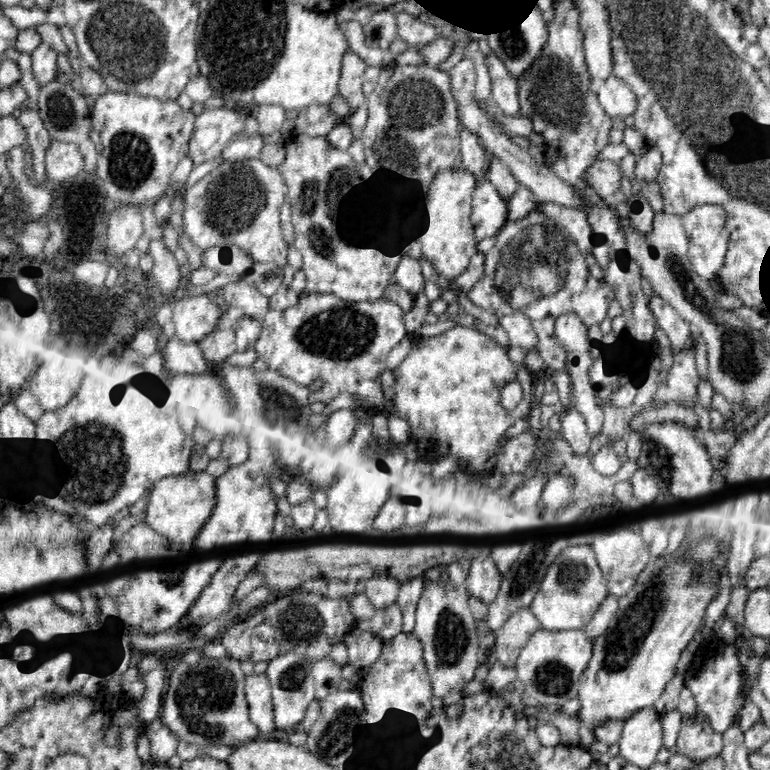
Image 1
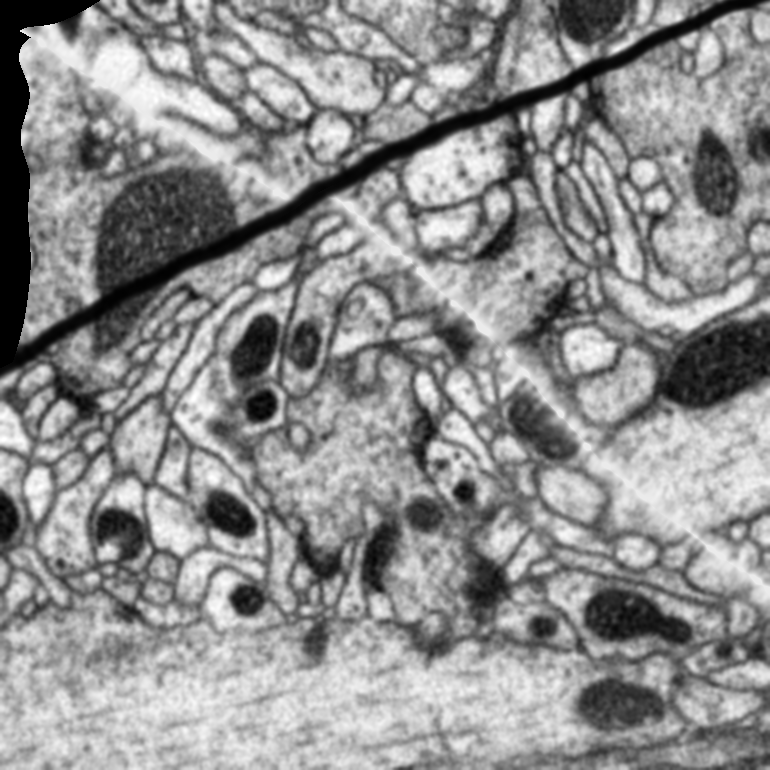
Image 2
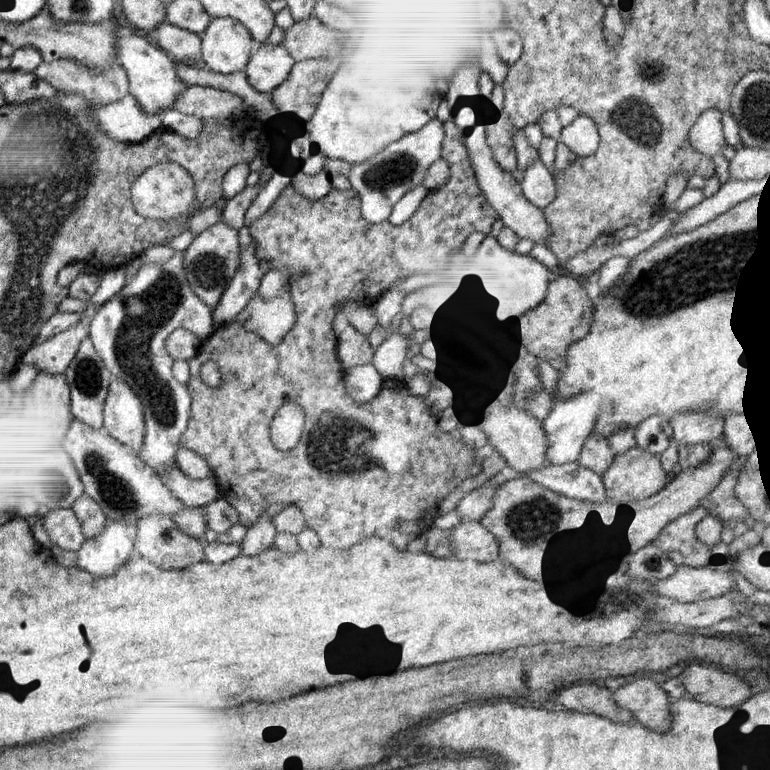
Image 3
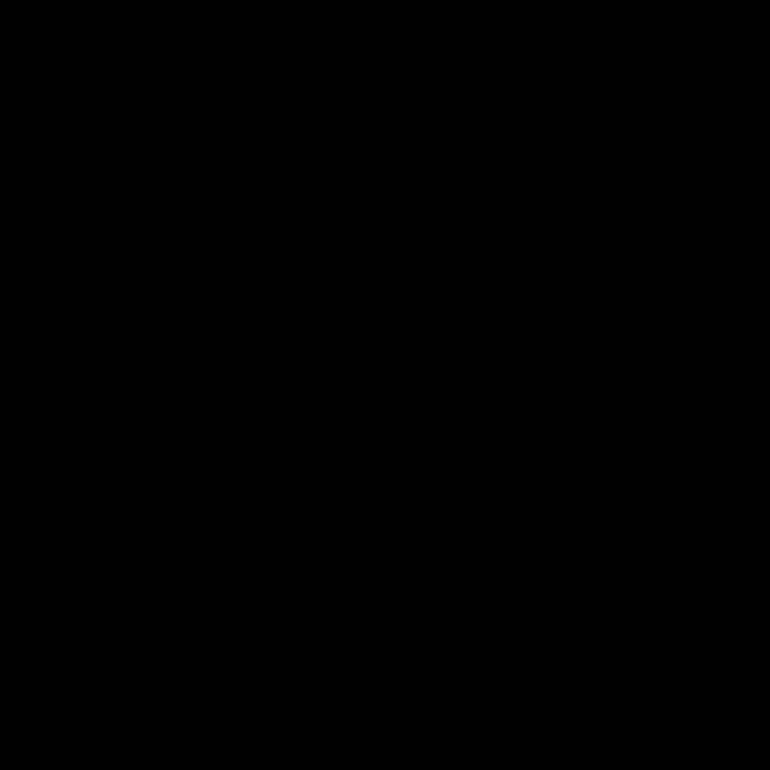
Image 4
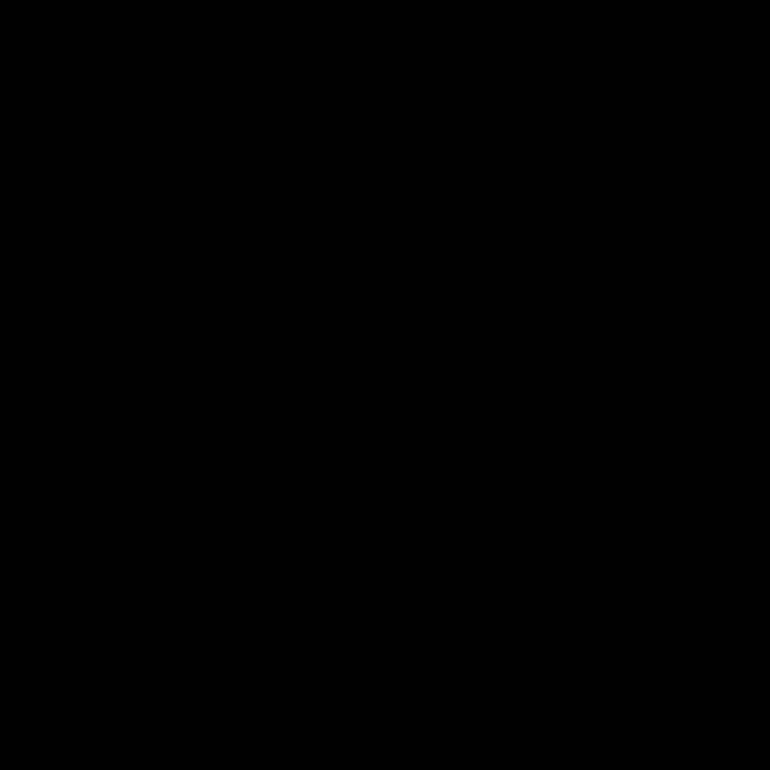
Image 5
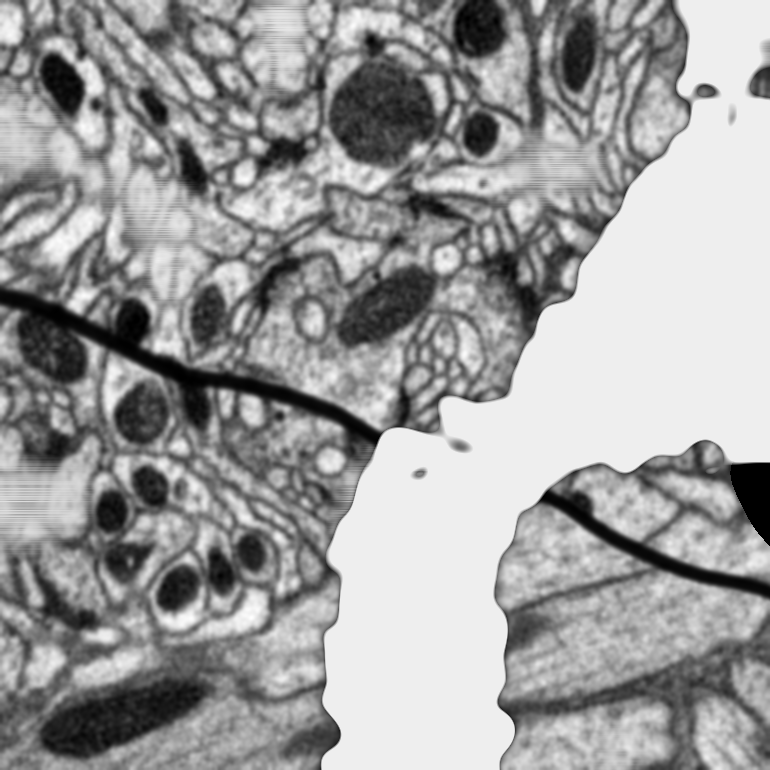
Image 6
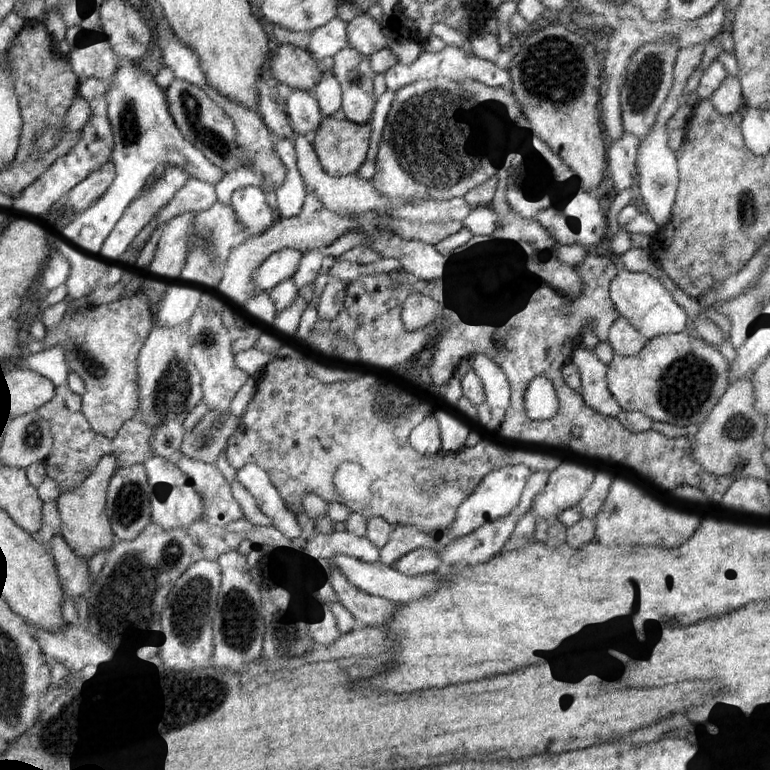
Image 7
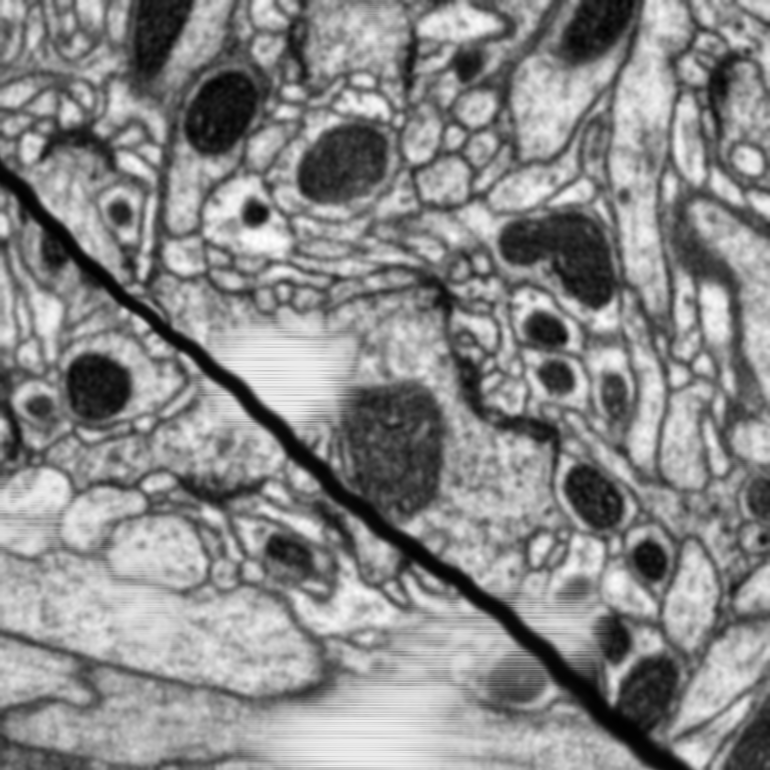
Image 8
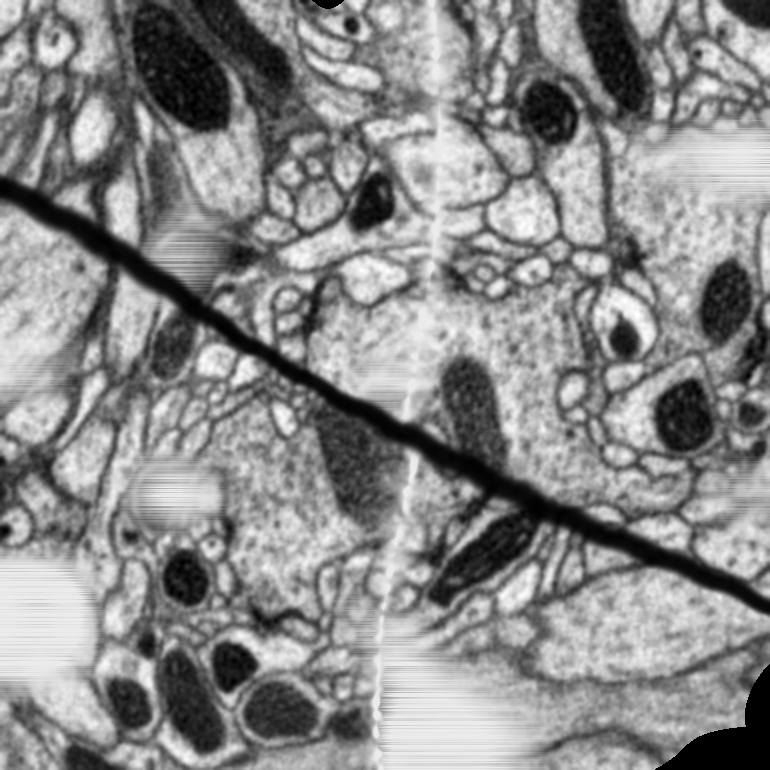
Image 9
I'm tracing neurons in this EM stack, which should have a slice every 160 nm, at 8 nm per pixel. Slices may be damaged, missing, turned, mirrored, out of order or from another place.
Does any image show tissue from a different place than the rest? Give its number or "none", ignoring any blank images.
1

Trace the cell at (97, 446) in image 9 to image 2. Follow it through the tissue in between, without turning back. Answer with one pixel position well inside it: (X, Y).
(177, 248)

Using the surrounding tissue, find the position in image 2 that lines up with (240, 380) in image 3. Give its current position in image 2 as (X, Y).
(325, 451)

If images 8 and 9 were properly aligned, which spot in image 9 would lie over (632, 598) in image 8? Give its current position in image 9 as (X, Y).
(128, 580)

